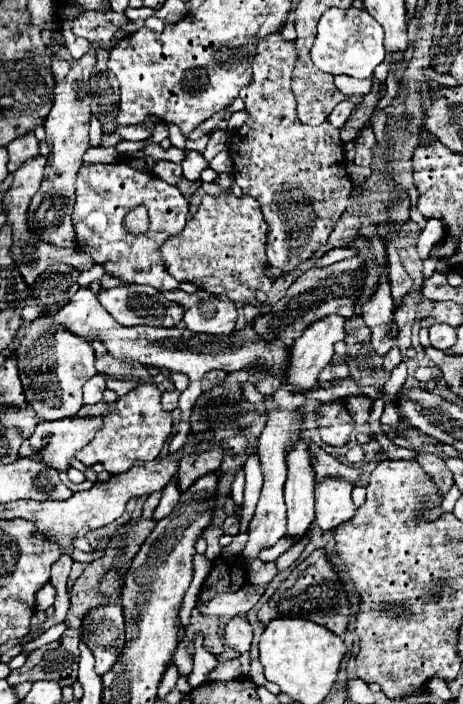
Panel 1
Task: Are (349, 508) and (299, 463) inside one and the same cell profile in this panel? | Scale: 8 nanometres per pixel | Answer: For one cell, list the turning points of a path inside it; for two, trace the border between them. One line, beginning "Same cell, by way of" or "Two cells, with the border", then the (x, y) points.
Two cells, with the border (313, 527), (315, 520), (315, 510), (312, 484), (316, 478)

